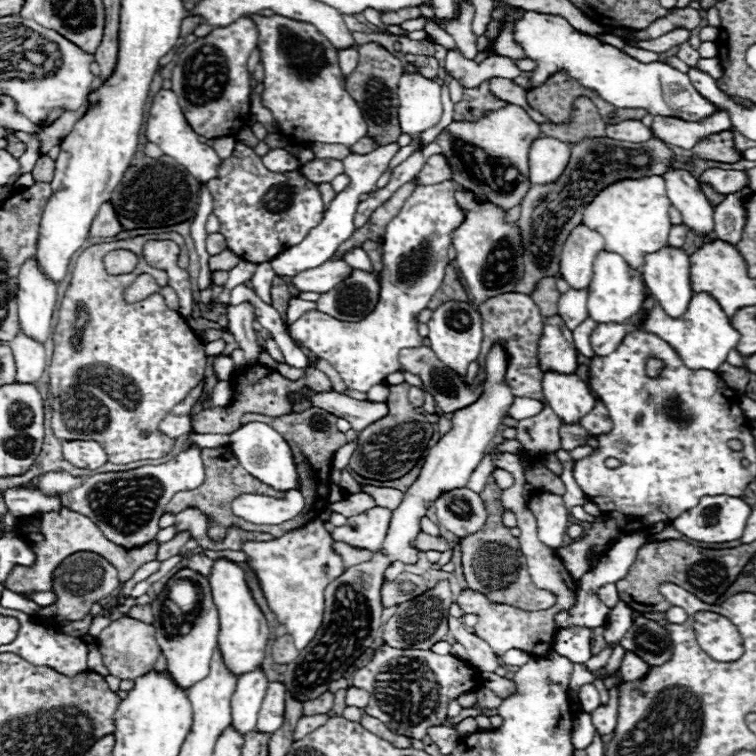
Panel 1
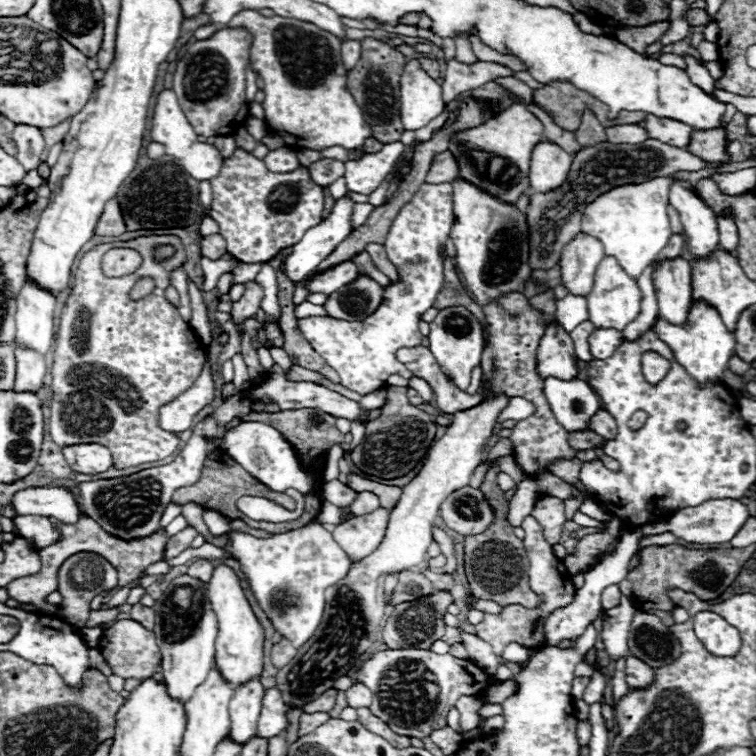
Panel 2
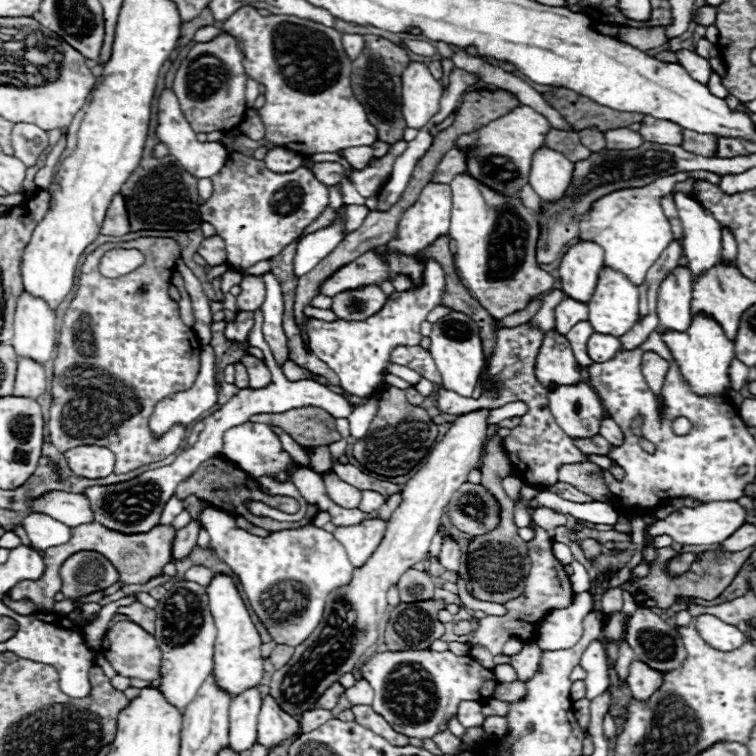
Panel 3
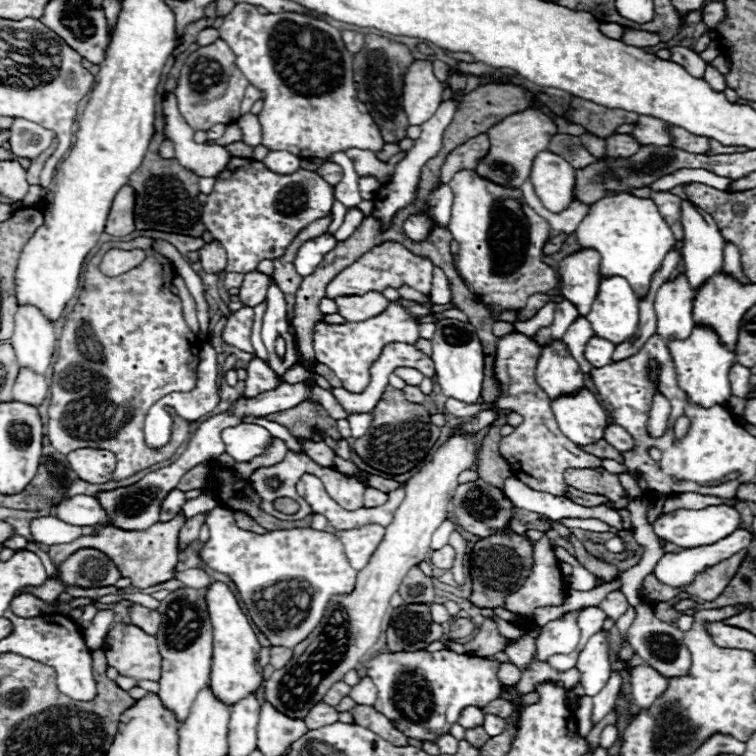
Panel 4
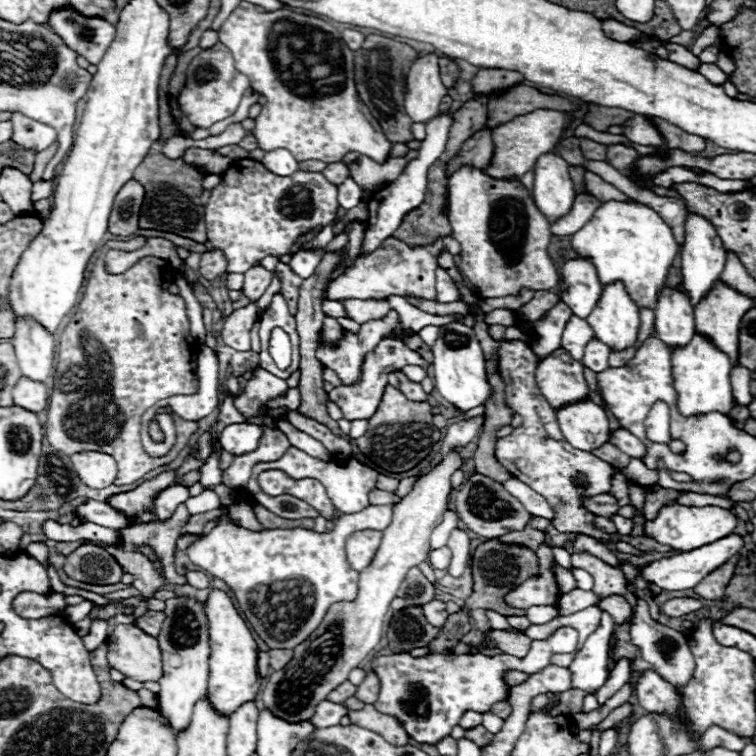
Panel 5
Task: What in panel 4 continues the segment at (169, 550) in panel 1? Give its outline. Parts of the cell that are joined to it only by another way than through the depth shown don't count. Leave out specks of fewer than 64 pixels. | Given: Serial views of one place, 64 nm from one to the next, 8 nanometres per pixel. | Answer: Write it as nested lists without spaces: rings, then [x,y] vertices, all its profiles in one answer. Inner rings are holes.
[[[198,514],[198,516],[194,516],[194,518],[190,518],[182,528],[180,528],[180,534],[178,534],[178,550],[182,552],[186,546],[190,546],[192,542],[196,542],[198,540],[198,530],[200,530],[200,526],[204,524],[204,518],[206,518],[206,514]]]

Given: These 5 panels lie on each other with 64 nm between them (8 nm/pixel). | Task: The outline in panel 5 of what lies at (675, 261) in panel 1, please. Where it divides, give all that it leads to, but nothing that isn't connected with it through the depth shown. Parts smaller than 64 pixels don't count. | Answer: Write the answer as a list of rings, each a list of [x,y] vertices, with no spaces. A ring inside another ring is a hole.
[[[680,286],[664,288],[658,294],[656,312],[656,336],[670,348],[686,346],[694,336],[694,308],[686,290]]]

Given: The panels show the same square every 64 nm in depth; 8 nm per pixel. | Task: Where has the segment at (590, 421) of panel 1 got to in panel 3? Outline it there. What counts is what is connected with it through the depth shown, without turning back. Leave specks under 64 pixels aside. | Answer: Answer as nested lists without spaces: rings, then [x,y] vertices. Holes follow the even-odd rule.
[[[604,416],[600,420],[600,436],[604,436],[614,446],[622,444],[622,430],[618,428],[618,424],[610,416]]]

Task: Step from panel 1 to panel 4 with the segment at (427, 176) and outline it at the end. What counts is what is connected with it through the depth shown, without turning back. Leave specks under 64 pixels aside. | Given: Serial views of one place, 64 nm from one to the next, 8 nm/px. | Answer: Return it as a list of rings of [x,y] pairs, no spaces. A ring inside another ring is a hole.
[[[484,134],[470,138],[468,142],[464,142],[462,146],[454,148],[448,158],[442,164],[440,170],[440,180],[444,184],[448,184],[456,172],[460,170],[474,170],[474,166],[478,164],[478,158],[484,156],[484,152],[488,150],[488,138]]]

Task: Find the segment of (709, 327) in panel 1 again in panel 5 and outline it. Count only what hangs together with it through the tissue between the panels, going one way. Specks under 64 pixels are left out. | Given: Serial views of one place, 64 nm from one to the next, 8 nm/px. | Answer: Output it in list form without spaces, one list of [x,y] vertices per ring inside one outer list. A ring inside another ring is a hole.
[[[694,334],[690,344],[678,346],[672,350],[672,376],[674,376],[674,386],[680,396],[680,414],[682,416],[692,416],[692,414],[708,414],[708,412],[722,412],[728,414],[734,396],[732,396],[732,386],[730,386],[730,370],[732,370],[732,360],[728,354],[718,350],[714,342],[702,334]]]

